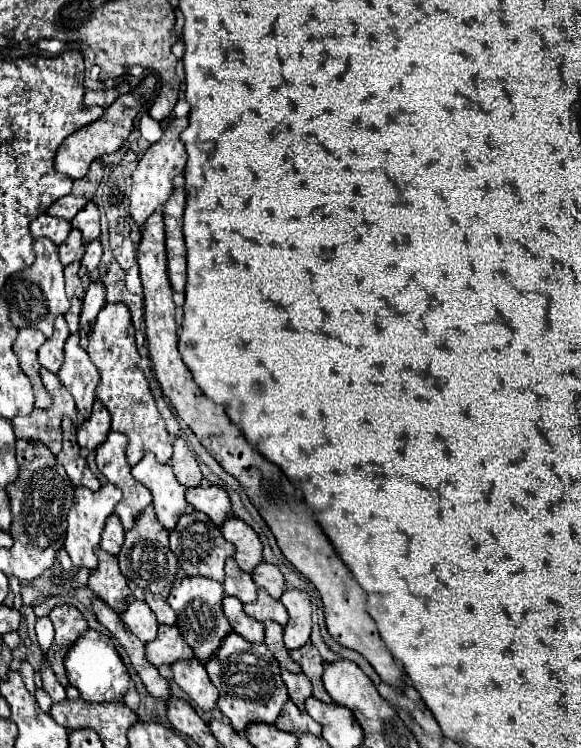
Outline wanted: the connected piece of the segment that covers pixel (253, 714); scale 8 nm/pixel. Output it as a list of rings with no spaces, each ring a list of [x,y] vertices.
[[[235,632],[227,634],[227,640],[223,640],[219,652],[215,652],[211,660],[207,660],[205,670],[211,682],[221,690],[221,696],[217,700],[219,710],[225,718],[229,718],[229,724],[237,732],[243,732],[251,722],[275,724],[283,704],[289,700],[287,688],[281,680],[279,662],[269,652],[269,648],[265,644],[251,644]]]

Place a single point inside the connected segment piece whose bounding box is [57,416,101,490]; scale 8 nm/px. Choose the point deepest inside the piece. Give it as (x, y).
(70, 456)

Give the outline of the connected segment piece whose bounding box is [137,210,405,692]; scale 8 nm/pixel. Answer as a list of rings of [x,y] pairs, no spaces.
[[[153,212],[143,230],[141,242],[137,248],[137,262],[143,282],[143,304],[145,304],[145,336],[149,340],[149,356],[153,360],[155,376],[163,388],[163,394],[173,404],[177,414],[187,422],[187,426],[195,432],[199,442],[207,448],[207,452],[229,472],[233,474],[241,486],[245,488],[251,504],[259,510],[267,526],[271,528],[283,556],[299,570],[313,586],[319,590],[325,610],[325,624],[329,634],[345,648],[359,652],[381,676],[397,692],[405,690],[403,668],[395,662],[385,642],[381,640],[375,620],[371,620],[367,612],[367,592],[357,584],[353,572],[339,558],[337,550],[323,534],[323,528],[317,524],[313,510],[307,506],[303,492],[295,488],[283,470],[271,464],[263,454],[253,450],[245,436],[239,432],[235,424],[231,424],[223,406],[211,402],[199,386],[193,382],[189,368],[185,366],[179,350],[177,350],[177,322],[175,322],[175,302],[171,292],[171,282],[167,280],[167,252],[165,252],[165,232],[163,232],[163,216],[161,212]]]

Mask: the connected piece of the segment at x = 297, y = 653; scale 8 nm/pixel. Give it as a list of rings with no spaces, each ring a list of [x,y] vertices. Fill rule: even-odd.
[[[307,642],[305,646],[301,646],[301,648],[297,648],[297,650],[291,650],[289,654],[291,654],[291,658],[303,668],[303,674],[309,676],[309,680],[311,680],[311,684],[313,684],[313,696],[315,696],[317,700],[321,700],[321,702],[331,702],[329,694],[327,694],[325,688],[323,688],[323,680],[321,680],[325,662],[323,662],[323,658],[319,656],[319,650],[317,650],[311,642]]]

